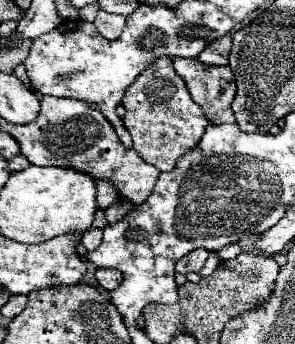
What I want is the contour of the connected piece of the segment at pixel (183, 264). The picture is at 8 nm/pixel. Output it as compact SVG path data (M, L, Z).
M196 249L196 251L188 253L188 255L184 255L182 259L178 259L176 273L190 273L190 271L196 271L198 273L204 267L204 263L206 263L208 257L210 257L210 251Z

